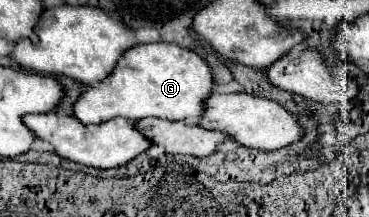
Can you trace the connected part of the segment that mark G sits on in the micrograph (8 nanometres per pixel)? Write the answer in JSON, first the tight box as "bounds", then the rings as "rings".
{"bounds":[72,42,212,124],"rings":[[[168,42],[136,44],[118,58],[114,72],[110,72],[104,82],[84,86],[72,108],[74,118],[82,124],[98,124],[116,116],[130,120],[164,118],[196,124],[202,114],[202,102],[210,90],[212,72],[198,54]]]}

